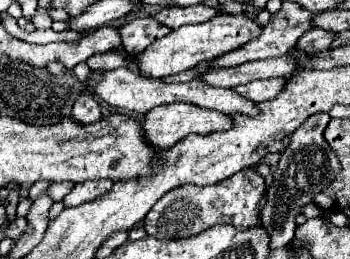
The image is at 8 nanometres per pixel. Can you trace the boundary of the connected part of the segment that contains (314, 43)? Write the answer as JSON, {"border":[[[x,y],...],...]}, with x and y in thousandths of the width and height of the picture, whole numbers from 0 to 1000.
{"border":[[[891,108],[880,116],[857,162],[846,170],[851,193],[869,193],[869,201],[886,201],[886,208],[909,208],[909,201],[926,201],[943,185],[949,170],[949,124],[931,124],[931,116],[909,116],[909,108]]]}

